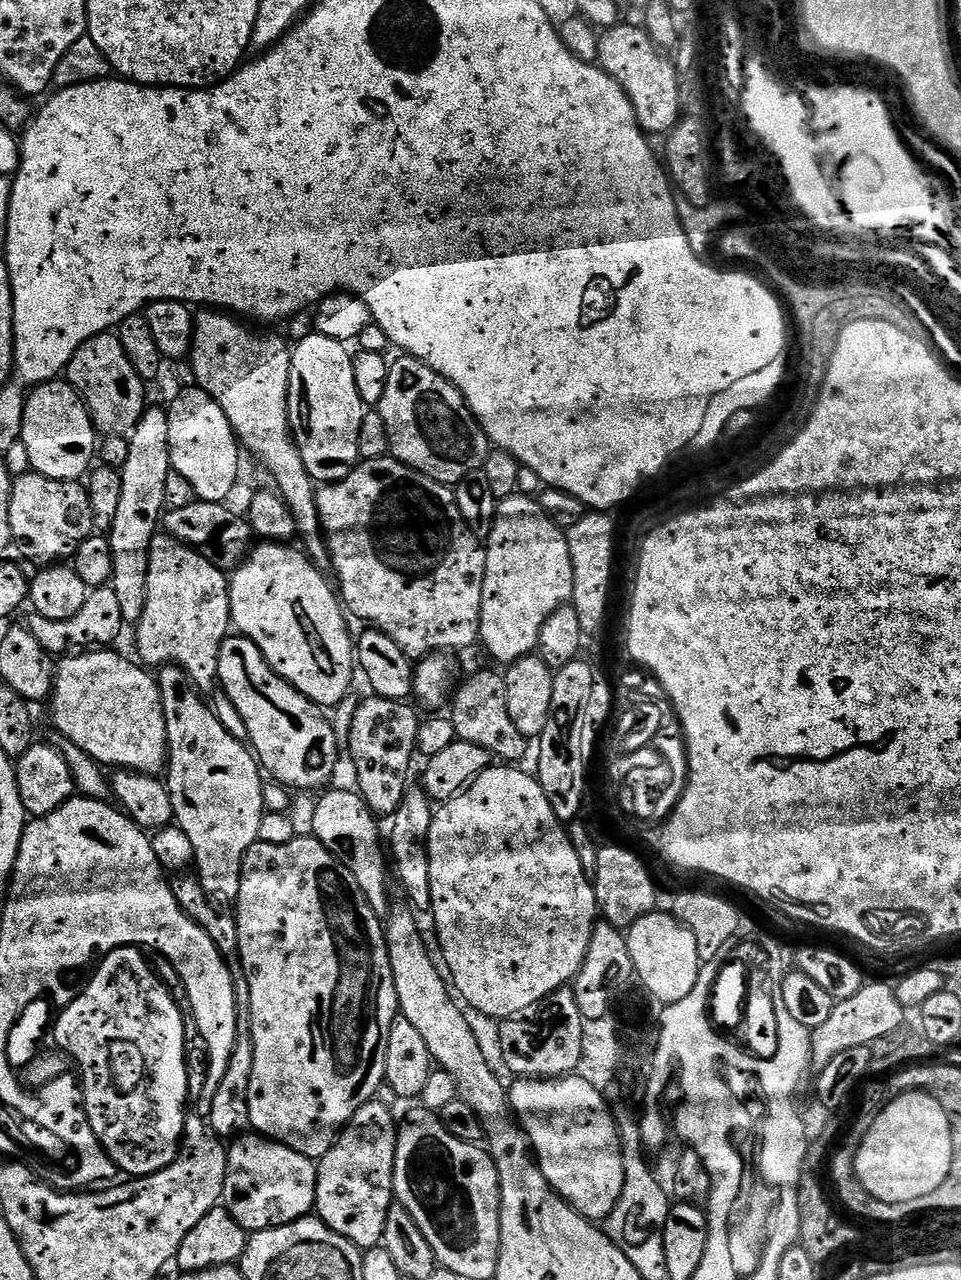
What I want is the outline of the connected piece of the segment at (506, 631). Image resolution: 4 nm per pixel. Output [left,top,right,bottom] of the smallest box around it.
[479,495,574,666]

